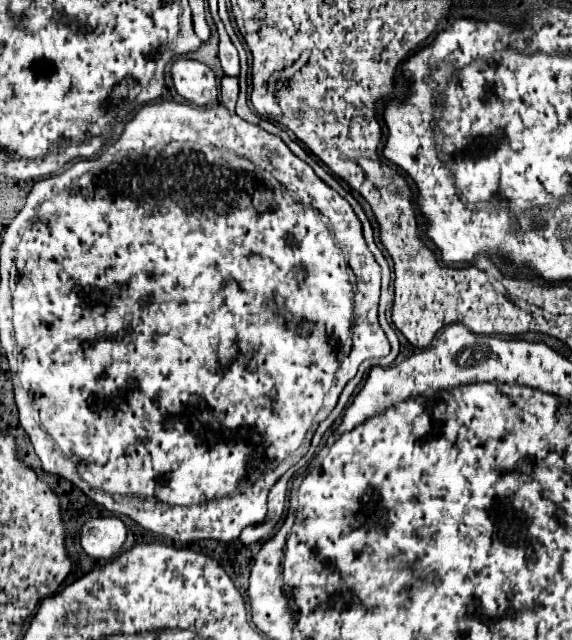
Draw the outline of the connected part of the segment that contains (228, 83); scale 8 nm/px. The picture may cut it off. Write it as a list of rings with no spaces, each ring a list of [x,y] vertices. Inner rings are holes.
[[[224,76],[220,80],[220,98],[222,98],[222,104],[234,112],[234,106],[236,106],[236,98],[238,98],[238,78],[232,78],[232,76]]]

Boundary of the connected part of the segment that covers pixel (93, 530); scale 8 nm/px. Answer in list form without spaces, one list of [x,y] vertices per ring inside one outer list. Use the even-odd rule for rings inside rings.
[[[120,518],[88,520],[80,530],[80,544],[84,552],[96,560],[112,560],[126,542],[126,526]]]

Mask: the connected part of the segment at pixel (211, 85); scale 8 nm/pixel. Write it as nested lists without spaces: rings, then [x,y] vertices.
[[[178,58],[172,64],[172,82],[176,92],[192,104],[206,106],[218,98],[214,72],[198,60]]]

